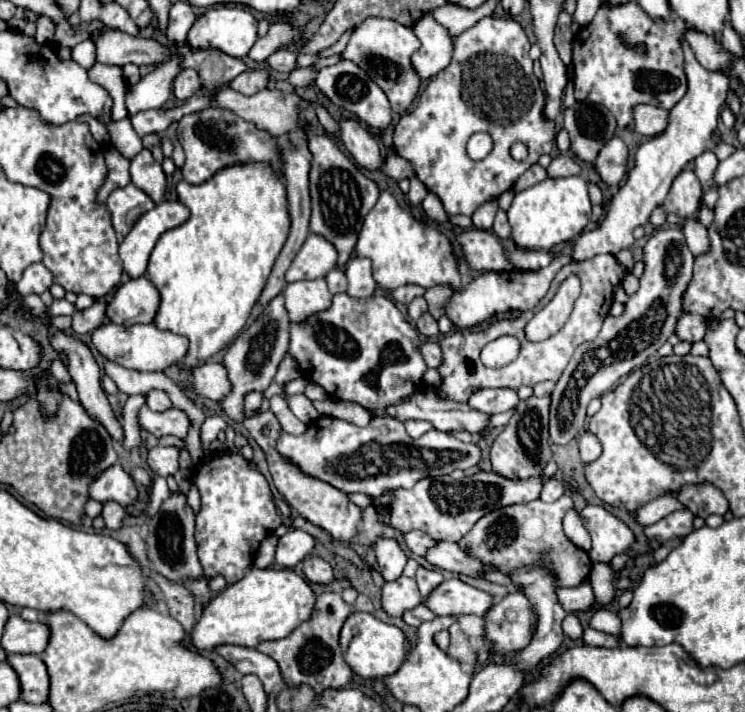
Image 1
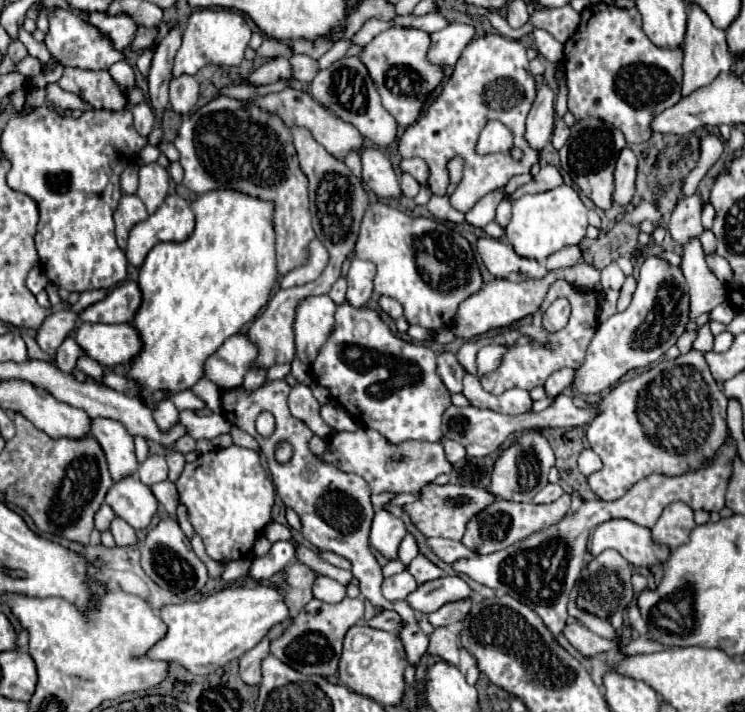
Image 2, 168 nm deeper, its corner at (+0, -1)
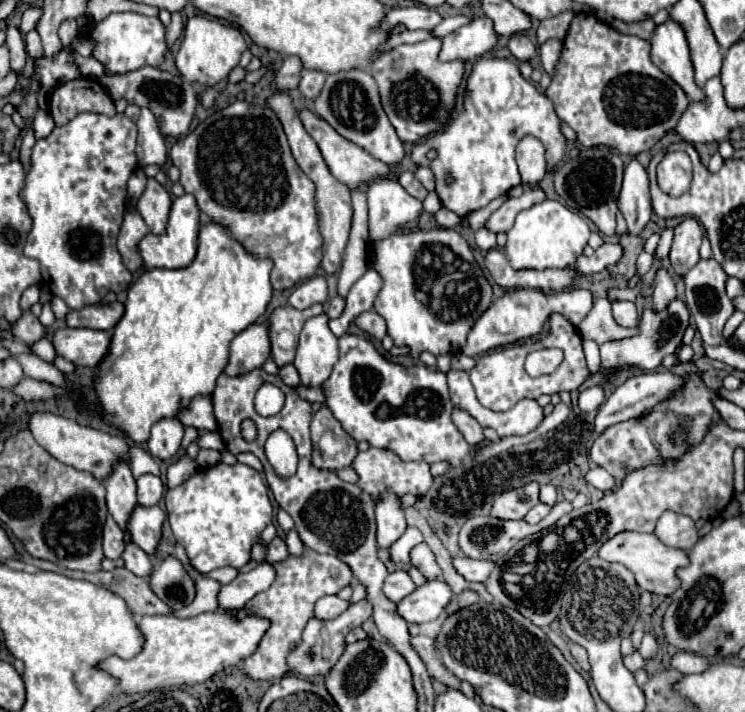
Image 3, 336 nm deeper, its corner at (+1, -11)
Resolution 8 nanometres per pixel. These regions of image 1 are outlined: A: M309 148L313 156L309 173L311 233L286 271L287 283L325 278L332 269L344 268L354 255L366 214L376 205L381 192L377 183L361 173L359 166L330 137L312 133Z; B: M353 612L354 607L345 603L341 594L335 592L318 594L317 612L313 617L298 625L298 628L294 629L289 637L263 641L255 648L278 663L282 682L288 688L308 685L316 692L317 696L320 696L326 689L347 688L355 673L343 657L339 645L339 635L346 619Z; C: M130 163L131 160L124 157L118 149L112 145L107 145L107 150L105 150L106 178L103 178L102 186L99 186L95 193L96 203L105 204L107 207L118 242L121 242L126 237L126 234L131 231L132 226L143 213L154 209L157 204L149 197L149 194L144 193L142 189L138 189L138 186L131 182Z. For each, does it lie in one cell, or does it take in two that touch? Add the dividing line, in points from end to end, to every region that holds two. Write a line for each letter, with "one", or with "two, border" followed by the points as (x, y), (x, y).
A: two, border (311, 232), (321, 234), (333, 246), (336, 252), (337, 267)
B: one
C: two, border (131, 182), (116, 188), (105, 199), (105, 203)

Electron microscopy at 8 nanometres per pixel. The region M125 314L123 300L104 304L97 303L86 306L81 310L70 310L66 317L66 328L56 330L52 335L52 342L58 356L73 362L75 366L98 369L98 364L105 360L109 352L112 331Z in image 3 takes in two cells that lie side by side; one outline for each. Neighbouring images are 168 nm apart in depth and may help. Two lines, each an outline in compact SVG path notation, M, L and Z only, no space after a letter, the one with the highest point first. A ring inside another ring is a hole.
M121 299L112 304L97 303L81 310L70 310L66 317L66 325L68 328L113 331L123 314L125 306Z
M60 328L52 335L58 356L73 362L75 366L98 369L109 352L112 331L90 328Z

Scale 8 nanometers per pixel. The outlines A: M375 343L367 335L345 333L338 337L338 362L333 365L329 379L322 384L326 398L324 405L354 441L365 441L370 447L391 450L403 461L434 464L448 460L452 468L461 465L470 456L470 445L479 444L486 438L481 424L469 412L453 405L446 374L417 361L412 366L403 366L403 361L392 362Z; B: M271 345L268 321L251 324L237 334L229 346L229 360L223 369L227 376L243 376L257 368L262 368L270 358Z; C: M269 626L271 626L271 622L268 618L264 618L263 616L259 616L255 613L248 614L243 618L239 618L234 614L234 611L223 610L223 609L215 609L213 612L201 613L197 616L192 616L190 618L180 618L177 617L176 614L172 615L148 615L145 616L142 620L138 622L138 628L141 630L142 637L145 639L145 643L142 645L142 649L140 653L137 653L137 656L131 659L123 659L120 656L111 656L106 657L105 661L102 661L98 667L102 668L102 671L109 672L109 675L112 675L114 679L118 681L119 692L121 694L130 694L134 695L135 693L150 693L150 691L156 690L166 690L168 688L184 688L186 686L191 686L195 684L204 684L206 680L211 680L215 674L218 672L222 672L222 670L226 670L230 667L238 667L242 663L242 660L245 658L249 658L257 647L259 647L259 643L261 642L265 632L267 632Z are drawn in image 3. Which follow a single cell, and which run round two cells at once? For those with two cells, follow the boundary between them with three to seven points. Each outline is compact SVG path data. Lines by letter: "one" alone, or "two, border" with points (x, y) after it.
A: two, border (454, 406), (450, 411), (450, 418), (469, 445)
B: one
C: one

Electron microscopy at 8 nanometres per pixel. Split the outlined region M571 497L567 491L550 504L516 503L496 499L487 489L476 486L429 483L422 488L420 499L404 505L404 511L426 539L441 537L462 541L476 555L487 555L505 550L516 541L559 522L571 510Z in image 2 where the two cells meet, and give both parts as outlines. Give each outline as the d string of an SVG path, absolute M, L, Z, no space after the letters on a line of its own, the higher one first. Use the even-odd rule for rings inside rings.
M429 483L422 488L420 499L404 505L404 511L410 515L413 524L426 539L441 537L461 541L470 518L484 510L494 500L497 499L491 492L476 486Z
M567 491L550 504L534 504L532 501L516 503L500 499L494 500L466 523L466 529L461 538L462 544L470 550L474 550L476 555L487 555L505 550L507 546L511 546L516 541L523 540L530 534L559 522L559 519L571 510L571 497L570 491Z

